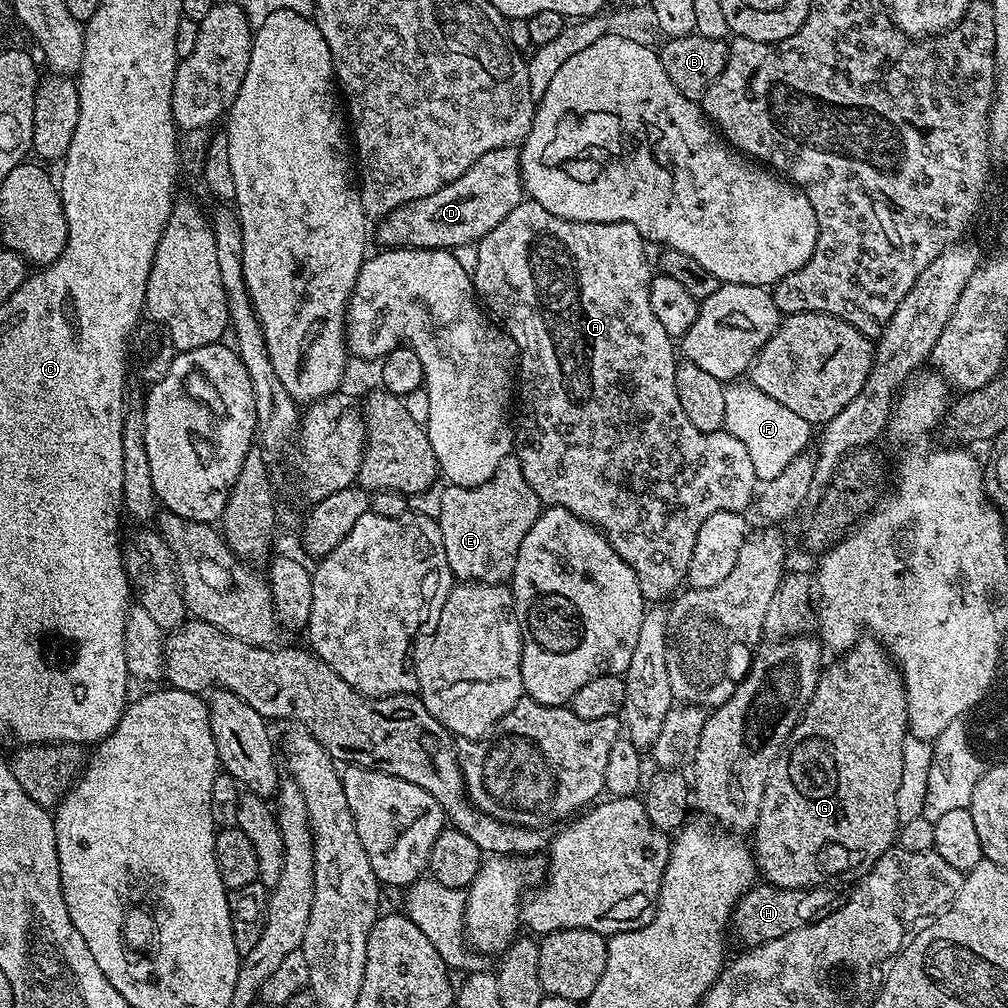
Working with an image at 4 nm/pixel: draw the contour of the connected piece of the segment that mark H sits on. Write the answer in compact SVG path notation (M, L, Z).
M767 882L757 883L745 892L743 900L736 905L731 935L736 935L744 943L743 947L750 949L774 942L774 938L782 938L782 934L790 934L790 930L802 930L802 926L810 926L826 915L824 892L823 887L779 888Z

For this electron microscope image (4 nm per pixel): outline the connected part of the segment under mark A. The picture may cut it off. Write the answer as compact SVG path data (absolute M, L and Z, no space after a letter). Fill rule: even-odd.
M525 198L518 206L514 206L514 210L510 210L510 214L506 214L506 218L502 218L502 222L498 222L498 226L494 226L494 230L490 230L490 234L483 236L476 244L478 264L477 268L470 275L472 283L476 286L476 295L481 305L487 309L495 323L499 324L505 332L511 334L516 343L516 349L520 351L520 359L518 361L518 408L520 404L520 421L517 419L514 424L514 455L520 460L522 474L526 478L526 482L530 482L530 490L534 490L534 494L538 494L541 505L550 508L565 508L570 510L570 514L574 514L588 524L599 528L603 532L604 537L610 542L610 546L614 546L614 550L634 570L634 574L638 578L638 586L642 590L644 597L652 602L664 602L664 599L667 601L685 583L688 567L690 566L690 554L694 554L694 538L698 538L698 529L702 527L702 522L706 522L706 518L710 518L710 514L718 514L722 510L744 512L747 509L747 504L749 507L757 495L758 481L754 474L754 462L750 462L750 454L746 451L746 446L742 446L742 442L738 442L738 438L734 438L726 430L719 432L703 432L698 430L698 426L694 426L694 422L690 422L690 418L686 418L686 413L682 411L682 402L678 402L678 386L674 382L678 352L677 349L676 352L672 349L674 337L666 334L666 330L662 327L662 322L658 322L658 318L654 315L654 310L650 307L650 286L652 285L654 268L652 269L648 265L648 252L644 247L646 247L646 241L641 236L640 231L626 222L574 222L566 218L558 218L558 214L550 214L550 210L546 210L546 206Z

